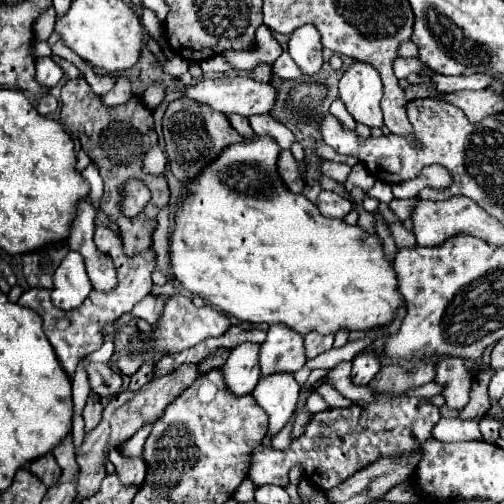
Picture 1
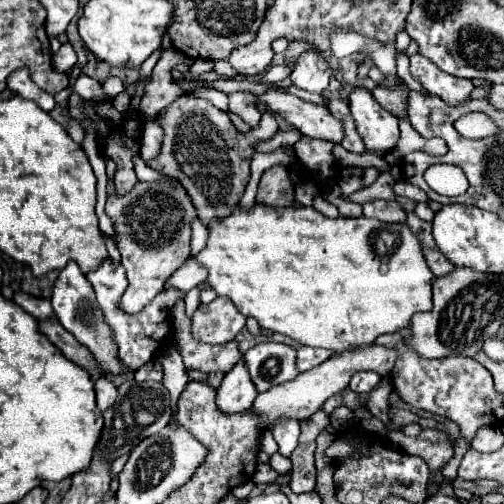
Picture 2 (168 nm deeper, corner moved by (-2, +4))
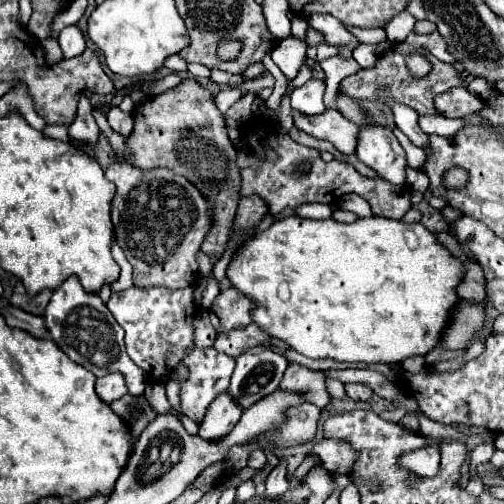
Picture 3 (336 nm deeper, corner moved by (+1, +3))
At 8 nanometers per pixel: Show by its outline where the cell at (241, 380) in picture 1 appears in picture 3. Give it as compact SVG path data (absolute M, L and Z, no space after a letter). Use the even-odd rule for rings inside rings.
M227 391L217 395L199 425L199 435L203 439L225 437L235 427L235 421L239 421L241 413L243 407Z

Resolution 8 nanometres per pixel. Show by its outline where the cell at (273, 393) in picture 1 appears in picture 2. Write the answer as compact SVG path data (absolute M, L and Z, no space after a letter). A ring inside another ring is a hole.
M282 420L280 424L276 424L272 428L272 434L278 442L278 452L286 458L290 458L292 450L298 444L298 436L300 436L300 424L296 420Z

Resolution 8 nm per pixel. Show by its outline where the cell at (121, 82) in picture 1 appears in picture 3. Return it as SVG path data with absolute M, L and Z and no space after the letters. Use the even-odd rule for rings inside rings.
M111 107L109 113L107 113L107 121L109 125L119 131L121 135L129 137L131 135L131 129L133 129L133 117L129 113L123 113L119 107Z

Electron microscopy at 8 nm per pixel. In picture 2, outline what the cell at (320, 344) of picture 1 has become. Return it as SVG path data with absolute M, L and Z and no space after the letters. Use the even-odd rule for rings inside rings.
M302 346L298 350L296 356L296 368L298 372L306 372L318 364L322 364L324 360L328 360L332 356L330 350L322 350L322 348L310 348L310 346Z

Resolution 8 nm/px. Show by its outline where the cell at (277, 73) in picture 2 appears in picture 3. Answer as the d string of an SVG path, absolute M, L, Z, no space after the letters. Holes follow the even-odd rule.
M229 87L229 89L223 89L223 91L219 91L219 93L215 95L215 103L217 103L217 107L225 113L225 111L227 111L237 99L241 99L245 93L247 93L247 91L241 89L241 87Z

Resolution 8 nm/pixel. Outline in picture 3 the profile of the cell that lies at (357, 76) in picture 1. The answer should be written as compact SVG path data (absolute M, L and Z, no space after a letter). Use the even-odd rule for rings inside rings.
M379 123L359 125L355 155L393 185L405 183L405 151L389 127Z

